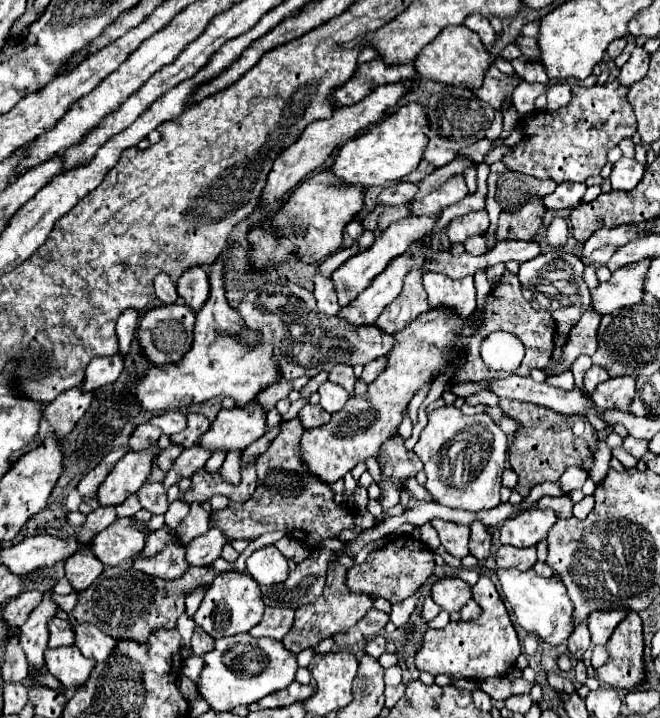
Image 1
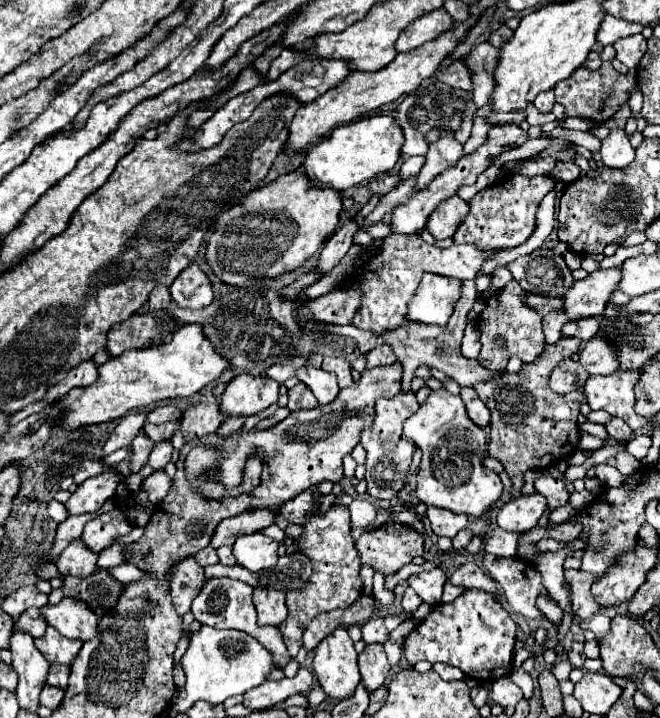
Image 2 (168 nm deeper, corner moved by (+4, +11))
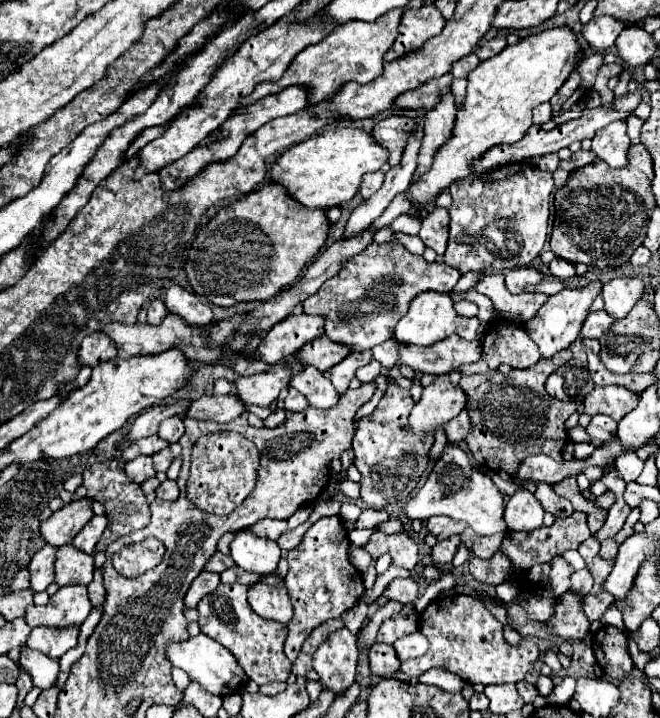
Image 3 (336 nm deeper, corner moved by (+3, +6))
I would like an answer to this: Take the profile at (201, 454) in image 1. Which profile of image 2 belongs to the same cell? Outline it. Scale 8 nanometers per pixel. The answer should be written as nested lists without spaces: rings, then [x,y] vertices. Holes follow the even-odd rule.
[[[193,405],[187,407],[187,411],[183,413],[183,421],[181,421],[181,429],[171,437],[173,447],[179,451],[183,449],[185,443],[193,441],[193,439],[201,439],[209,433],[215,433],[217,427],[223,423],[223,415],[219,413],[219,405]]]

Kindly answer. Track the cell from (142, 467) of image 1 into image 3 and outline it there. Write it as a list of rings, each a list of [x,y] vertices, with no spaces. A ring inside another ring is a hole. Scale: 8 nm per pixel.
[[[82,498],[78,502],[66,504],[62,510],[52,512],[52,516],[40,522],[40,536],[50,546],[64,546],[70,544],[72,538],[84,528],[84,524],[94,516],[90,510],[92,500]]]

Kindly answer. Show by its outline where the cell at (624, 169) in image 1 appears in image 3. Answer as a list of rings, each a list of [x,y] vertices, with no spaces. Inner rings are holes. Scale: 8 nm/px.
[[[622,120],[604,126],[592,138],[592,150],[598,154],[600,160],[610,164],[612,168],[622,168],[628,164],[626,160],[628,146],[630,146],[630,138],[626,134],[626,122]]]

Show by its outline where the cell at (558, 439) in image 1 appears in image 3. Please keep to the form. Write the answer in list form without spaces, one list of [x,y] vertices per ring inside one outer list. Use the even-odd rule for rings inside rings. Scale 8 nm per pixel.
[[[562,350],[552,358],[542,358],[532,368],[512,370],[510,374],[488,372],[472,374],[460,380],[460,388],[466,392],[466,410],[470,410],[472,430],[466,436],[466,446],[474,460],[492,472],[506,470],[510,476],[516,474],[520,462],[532,454],[548,454],[556,462],[562,460],[560,452],[568,440],[564,422],[576,412],[578,404],[564,404],[554,400],[544,390],[544,382],[558,366],[572,358],[570,350]]]

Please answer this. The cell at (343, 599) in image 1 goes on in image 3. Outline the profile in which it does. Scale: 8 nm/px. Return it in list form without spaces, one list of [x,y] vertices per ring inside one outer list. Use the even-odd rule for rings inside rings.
[[[328,516],[320,518],[308,528],[302,542],[288,552],[288,574],[284,584],[288,588],[290,600],[294,604],[294,618],[288,622],[288,638],[284,642],[284,654],[290,662],[296,660],[304,640],[310,632],[330,618],[340,618],[342,612],[350,610],[364,594],[362,574],[348,560],[348,532],[340,518]]]

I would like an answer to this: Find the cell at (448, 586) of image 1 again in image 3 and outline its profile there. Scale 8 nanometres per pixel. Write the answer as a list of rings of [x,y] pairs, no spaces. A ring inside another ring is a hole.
[[[396,578],[386,586],[382,596],[400,604],[412,604],[418,598],[418,584],[412,578]]]

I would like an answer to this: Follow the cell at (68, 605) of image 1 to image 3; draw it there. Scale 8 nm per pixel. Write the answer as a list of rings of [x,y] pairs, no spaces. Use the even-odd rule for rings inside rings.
[[[44,546],[30,562],[28,562],[28,572],[30,572],[30,586],[34,592],[42,592],[48,588],[48,584],[54,580],[54,556],[56,548],[54,546]]]

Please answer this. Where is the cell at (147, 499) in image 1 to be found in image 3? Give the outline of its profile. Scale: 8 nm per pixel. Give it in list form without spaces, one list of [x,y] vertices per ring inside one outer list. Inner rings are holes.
[[[166,480],[166,482],[162,482],[160,484],[160,488],[156,490],[156,496],[158,498],[162,498],[162,500],[174,500],[174,498],[178,498],[178,486],[176,486],[176,482],[172,482],[172,480]]]

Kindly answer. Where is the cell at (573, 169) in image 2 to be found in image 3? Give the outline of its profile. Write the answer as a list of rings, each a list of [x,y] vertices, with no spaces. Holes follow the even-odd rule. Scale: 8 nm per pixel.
[[[578,150],[578,152],[572,154],[572,158],[562,160],[562,162],[560,162],[560,168],[566,170],[566,172],[572,172],[572,170],[576,170],[576,168],[580,168],[580,166],[586,166],[586,164],[594,162],[596,158],[598,158],[598,156],[594,154],[594,150]]]

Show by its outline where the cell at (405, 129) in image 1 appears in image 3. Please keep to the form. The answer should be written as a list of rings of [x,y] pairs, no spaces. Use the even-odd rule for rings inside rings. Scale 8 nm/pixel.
[[[332,126],[280,154],[270,168],[270,178],[284,186],[286,192],[302,206],[310,210],[328,210],[352,200],[352,196],[360,190],[362,176],[384,168],[386,162],[388,152],[370,134],[358,128]]]

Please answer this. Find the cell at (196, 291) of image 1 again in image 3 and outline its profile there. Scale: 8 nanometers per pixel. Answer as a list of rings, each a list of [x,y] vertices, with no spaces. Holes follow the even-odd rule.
[[[180,286],[168,288],[164,304],[170,314],[182,316],[190,326],[208,326],[212,322],[210,306],[206,306],[196,294],[188,292]]]

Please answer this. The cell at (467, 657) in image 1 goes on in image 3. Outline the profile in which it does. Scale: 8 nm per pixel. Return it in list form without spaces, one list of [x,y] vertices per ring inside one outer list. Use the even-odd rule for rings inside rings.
[[[440,594],[432,600],[420,614],[418,630],[430,640],[430,650],[420,656],[402,662],[402,672],[406,676],[420,676],[430,668],[444,668],[460,676],[468,684],[504,684],[520,682],[526,672],[532,670],[540,656],[540,650],[533,640],[511,646],[504,640],[502,622],[498,622],[480,600],[462,594]]]

